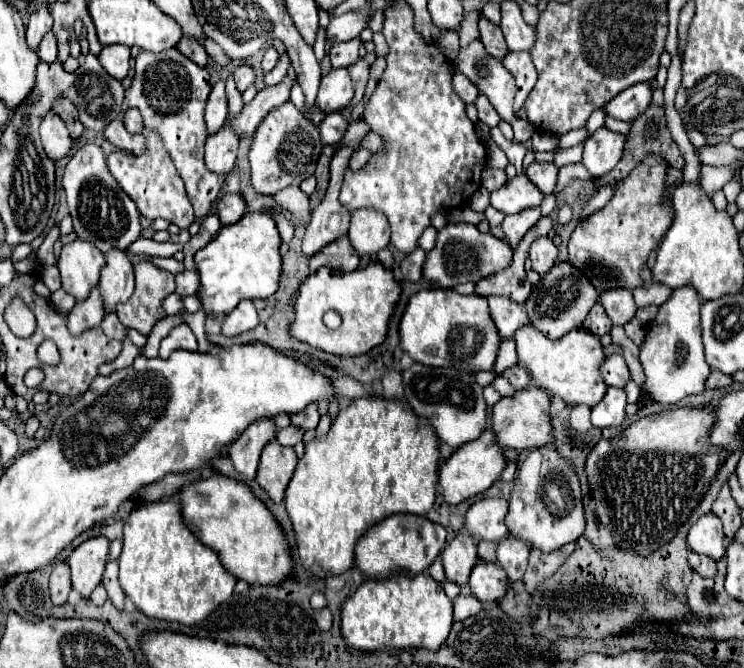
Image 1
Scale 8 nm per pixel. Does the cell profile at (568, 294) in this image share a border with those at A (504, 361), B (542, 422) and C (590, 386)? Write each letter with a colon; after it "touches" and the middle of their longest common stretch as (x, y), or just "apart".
A: apart
B: apart
C: touches (549, 337)

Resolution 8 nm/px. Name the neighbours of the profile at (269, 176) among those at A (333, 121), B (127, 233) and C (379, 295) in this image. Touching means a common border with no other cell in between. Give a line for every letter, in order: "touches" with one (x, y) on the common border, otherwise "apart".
A: touches (320, 136)
B: apart
C: apart

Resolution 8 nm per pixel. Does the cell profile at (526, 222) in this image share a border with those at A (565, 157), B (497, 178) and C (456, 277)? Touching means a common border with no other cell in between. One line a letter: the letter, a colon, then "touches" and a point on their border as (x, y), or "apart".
A: apart
B: apart
C: touches (508, 244)

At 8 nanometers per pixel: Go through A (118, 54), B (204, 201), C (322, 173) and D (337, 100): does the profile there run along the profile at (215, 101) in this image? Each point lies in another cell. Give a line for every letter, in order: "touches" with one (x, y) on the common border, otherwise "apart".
A: apart
B: touches (204, 108)
C: apart
D: apart

